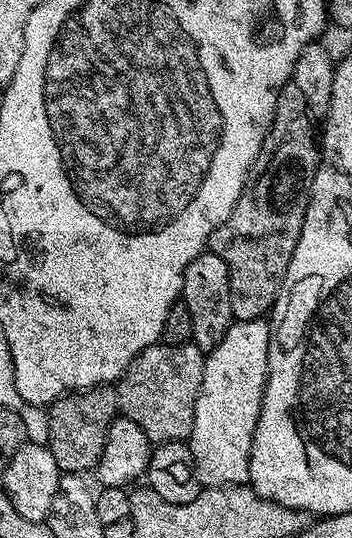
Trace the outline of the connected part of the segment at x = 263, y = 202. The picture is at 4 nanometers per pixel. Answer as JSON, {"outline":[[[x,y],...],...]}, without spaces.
{"outline":[[[293,83],[282,86],[272,126],[258,151],[256,162],[252,164],[252,172],[248,184],[244,186],[244,194],[238,199],[231,215],[208,239],[207,248],[214,255],[218,255],[222,263],[226,263],[226,271],[230,271],[230,303],[233,318],[237,321],[258,321],[271,310],[276,296],[280,294],[280,284],[290,267],[294,247],[298,247],[298,239],[302,235],[302,223],[308,210],[316,167],[320,164],[318,129],[317,126],[316,129],[312,126],[308,104],[310,98],[302,93],[301,88]]]}

